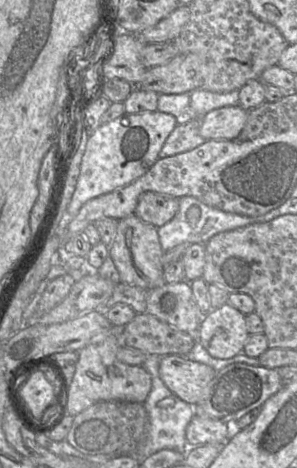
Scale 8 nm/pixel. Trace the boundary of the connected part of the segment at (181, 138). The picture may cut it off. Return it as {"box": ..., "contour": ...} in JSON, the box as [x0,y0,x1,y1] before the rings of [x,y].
{"box":[157,89,240,158],"contour":[[[196,89],[190,93],[160,94],[158,97],[157,111],[173,115],[178,124],[167,137],[158,157],[166,158],[193,150],[202,145],[205,139],[200,135],[200,119],[210,111],[225,106],[240,106],[239,90],[233,90],[228,93],[216,93]]]}

